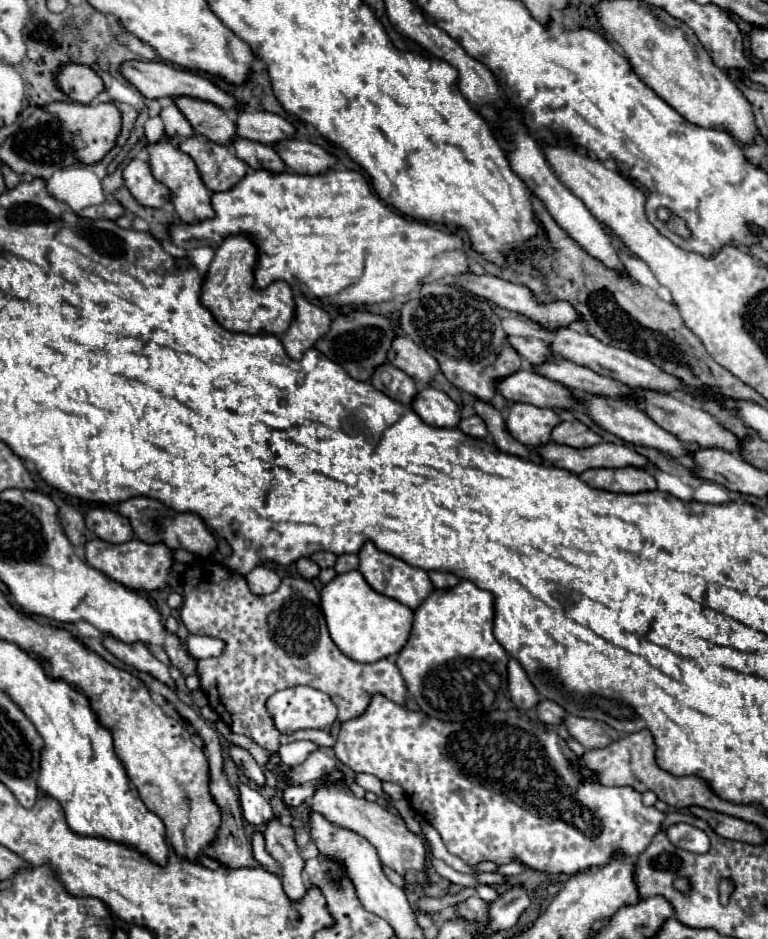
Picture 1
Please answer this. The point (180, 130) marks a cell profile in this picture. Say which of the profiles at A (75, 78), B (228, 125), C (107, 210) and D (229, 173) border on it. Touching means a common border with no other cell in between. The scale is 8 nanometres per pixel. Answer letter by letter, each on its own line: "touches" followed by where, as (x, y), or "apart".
A: apart
B: touches (186, 117)
C: apart
D: touches (187, 137)

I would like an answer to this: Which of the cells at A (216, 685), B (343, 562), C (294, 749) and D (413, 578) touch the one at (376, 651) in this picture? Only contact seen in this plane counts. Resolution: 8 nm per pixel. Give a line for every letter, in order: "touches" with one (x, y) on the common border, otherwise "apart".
A: touches (336, 644)
B: touches (348, 571)
C: apart
D: touches (383, 593)

